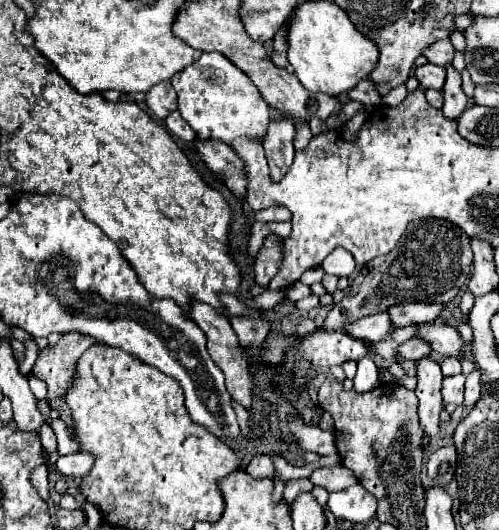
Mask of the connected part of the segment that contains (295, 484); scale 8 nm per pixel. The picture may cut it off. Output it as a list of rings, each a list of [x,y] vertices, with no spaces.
[[[289,479],[289,481],[285,483],[283,501],[291,507],[293,501],[295,501],[295,497],[297,497],[299,493],[303,493],[303,491],[311,491],[311,489],[313,489],[313,485],[311,485],[309,479]]]

